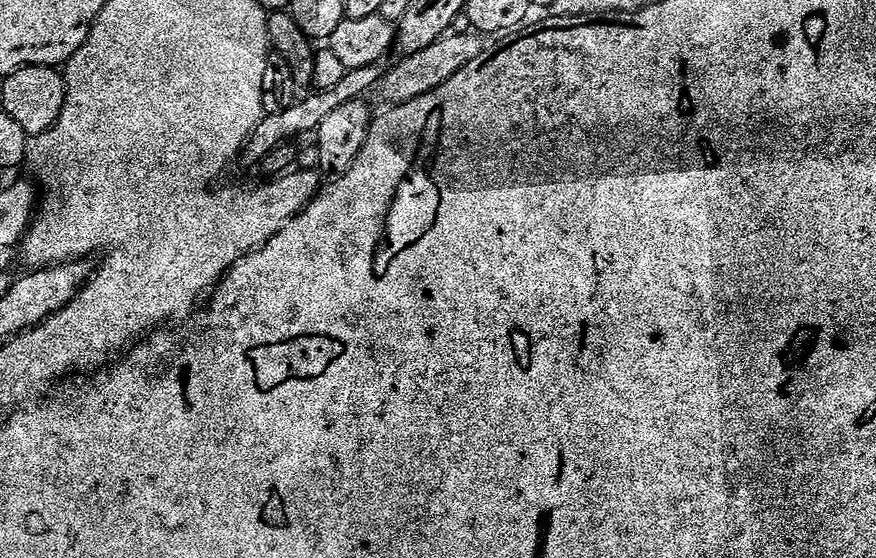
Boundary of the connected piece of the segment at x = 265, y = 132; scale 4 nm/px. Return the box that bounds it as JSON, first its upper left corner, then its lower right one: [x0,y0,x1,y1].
[242,63,386,165]

